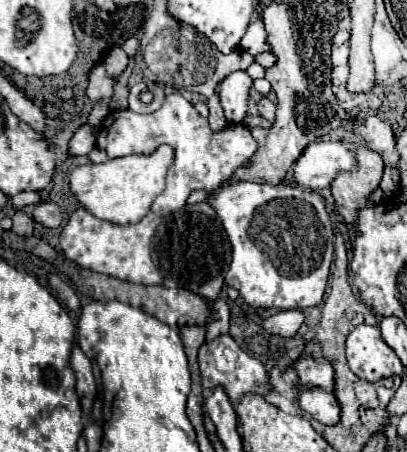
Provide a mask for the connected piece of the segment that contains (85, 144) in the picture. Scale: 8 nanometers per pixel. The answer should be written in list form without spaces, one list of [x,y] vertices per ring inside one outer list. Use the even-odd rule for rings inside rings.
[[[83,124],[71,138],[69,142],[69,152],[73,156],[83,156],[89,154],[97,144],[97,130],[91,124]]]

